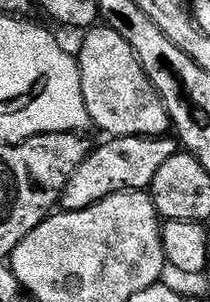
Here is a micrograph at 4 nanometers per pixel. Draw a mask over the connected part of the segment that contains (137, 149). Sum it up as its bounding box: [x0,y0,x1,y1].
[59,135,178,212]

